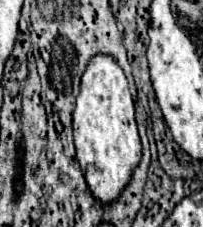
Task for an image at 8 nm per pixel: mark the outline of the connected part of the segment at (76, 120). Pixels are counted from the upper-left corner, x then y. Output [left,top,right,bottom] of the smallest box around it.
[73,54,141,204]

